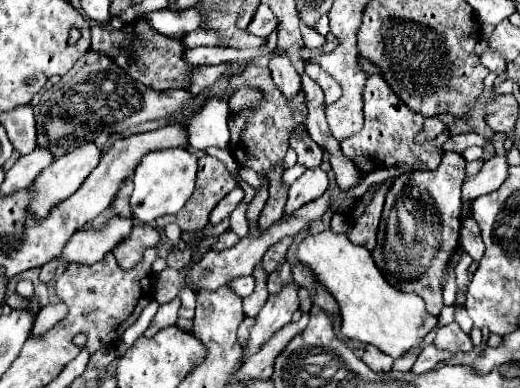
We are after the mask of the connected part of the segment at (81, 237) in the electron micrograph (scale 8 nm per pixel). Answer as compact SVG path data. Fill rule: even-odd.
M115 215L101 229L77 231L67 241L63 253L57 259L53 259L53 261L49 261L47 265L41 267L39 279L43 283L49 283L51 279L55 279L59 263L63 263L63 265L69 265L69 263L81 263L81 265L97 263L109 251L113 251L115 245L119 245L123 239L127 239L131 229L133 229L133 223L129 221L129 217Z

